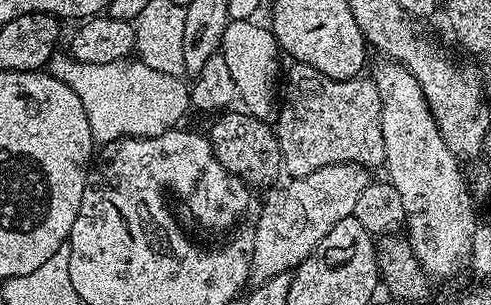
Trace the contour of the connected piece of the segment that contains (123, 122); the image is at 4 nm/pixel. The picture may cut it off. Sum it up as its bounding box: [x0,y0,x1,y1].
[47,52,191,144]

